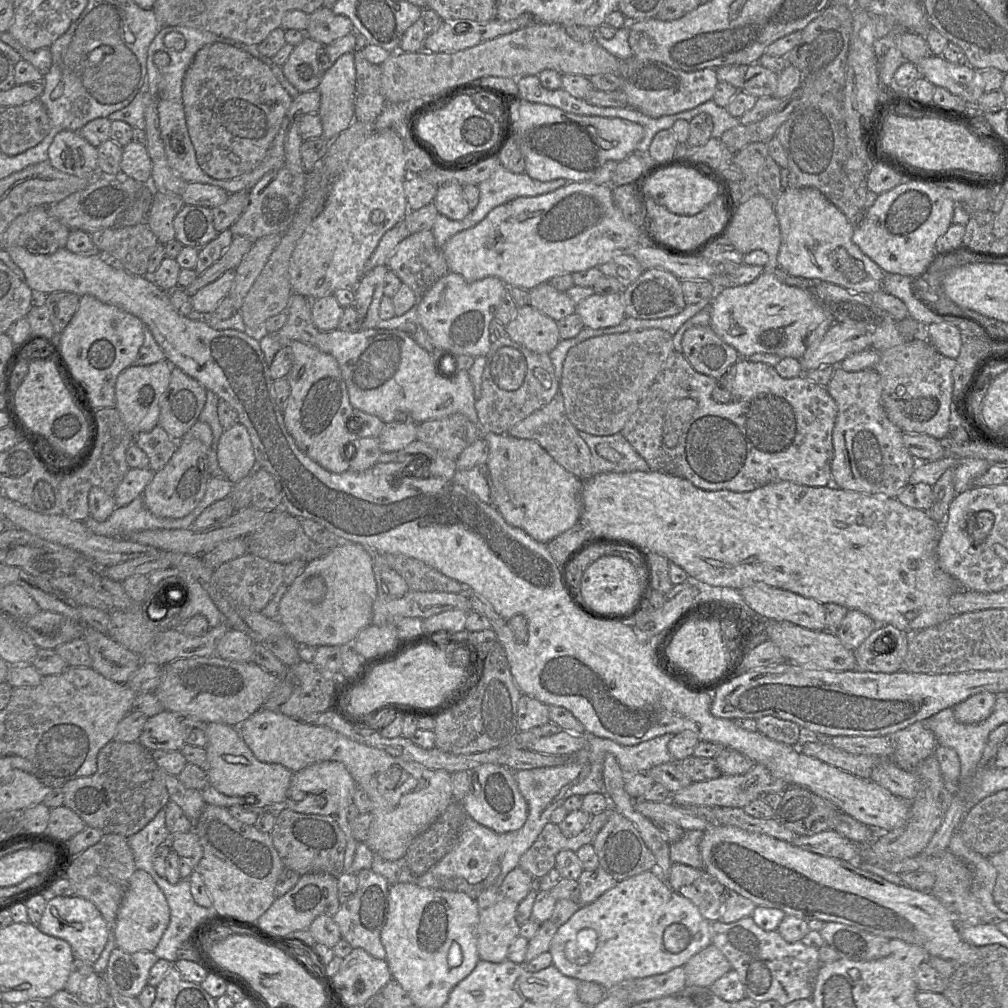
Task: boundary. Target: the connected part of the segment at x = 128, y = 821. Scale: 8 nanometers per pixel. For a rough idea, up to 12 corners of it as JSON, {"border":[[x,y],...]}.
{"border":[[138,741],[108,742],[64,805],[129,837],[164,808],[162,770]]}

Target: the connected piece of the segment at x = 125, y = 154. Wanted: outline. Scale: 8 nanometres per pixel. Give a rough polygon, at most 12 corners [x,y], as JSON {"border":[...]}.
{"border":[[131,140],[122,149],[120,171],[150,184],[146,145]]}

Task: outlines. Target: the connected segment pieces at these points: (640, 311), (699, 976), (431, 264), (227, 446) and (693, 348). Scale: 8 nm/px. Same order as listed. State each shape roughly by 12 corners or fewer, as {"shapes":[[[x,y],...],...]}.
{"shapes":[[[646,269],[623,289],[627,317],[659,319],[685,307],[682,280]],[[709,944],[684,965],[686,986],[710,987],[731,969]],[[431,230],[406,237],[387,267],[421,298],[448,265]],[[223,431],[216,453],[233,484],[257,467],[248,431]],[[709,325],[684,333],[695,371],[720,378],[740,359]]]}

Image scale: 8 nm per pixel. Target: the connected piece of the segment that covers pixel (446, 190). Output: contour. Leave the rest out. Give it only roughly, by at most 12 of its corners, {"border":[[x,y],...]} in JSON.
{"border":[[457,183],[438,187],[438,213],[461,221],[471,212]]}

